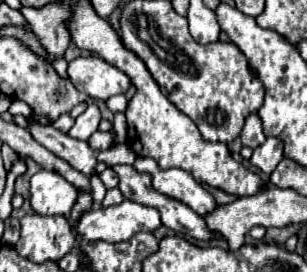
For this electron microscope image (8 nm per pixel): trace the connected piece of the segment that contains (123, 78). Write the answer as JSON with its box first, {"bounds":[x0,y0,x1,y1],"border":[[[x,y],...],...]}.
{"bounds":[67,54,131,100],"border":[[[95,54],[77,56],[75,60],[71,60],[67,74],[79,92],[95,100],[107,100],[113,94],[123,94],[131,84],[125,72],[107,64]]]}

